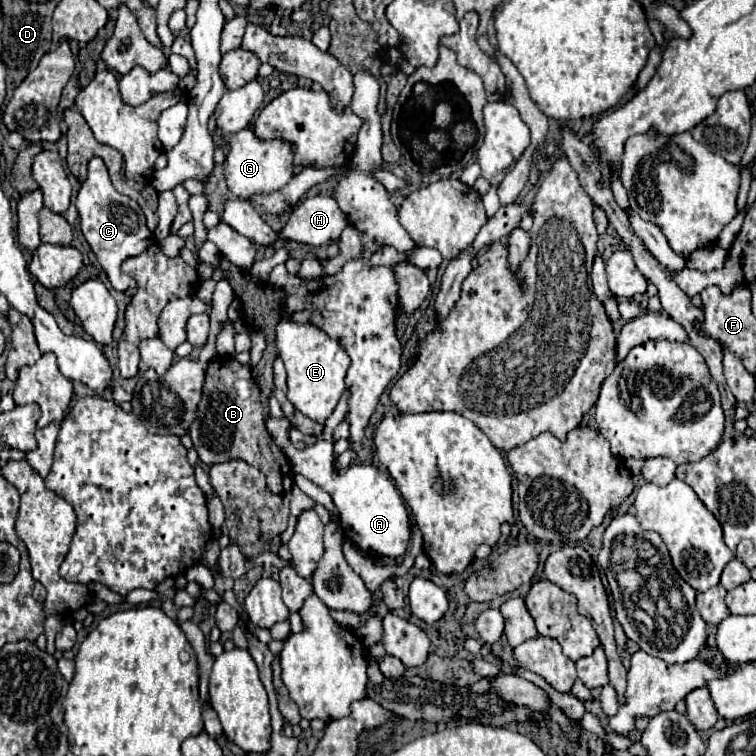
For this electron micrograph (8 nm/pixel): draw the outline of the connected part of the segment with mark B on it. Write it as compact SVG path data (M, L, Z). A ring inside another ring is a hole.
M218 356L210 362L202 386L202 400L196 410L196 420L188 430L198 458L212 466L240 458L254 468L260 468L266 476L266 484L274 494L284 494L286 478L292 478L290 464L282 450L272 442L264 428L264 408L260 402L260 388L256 388L250 366L244 366L228 356ZM244 384L250 386L244 392Z

